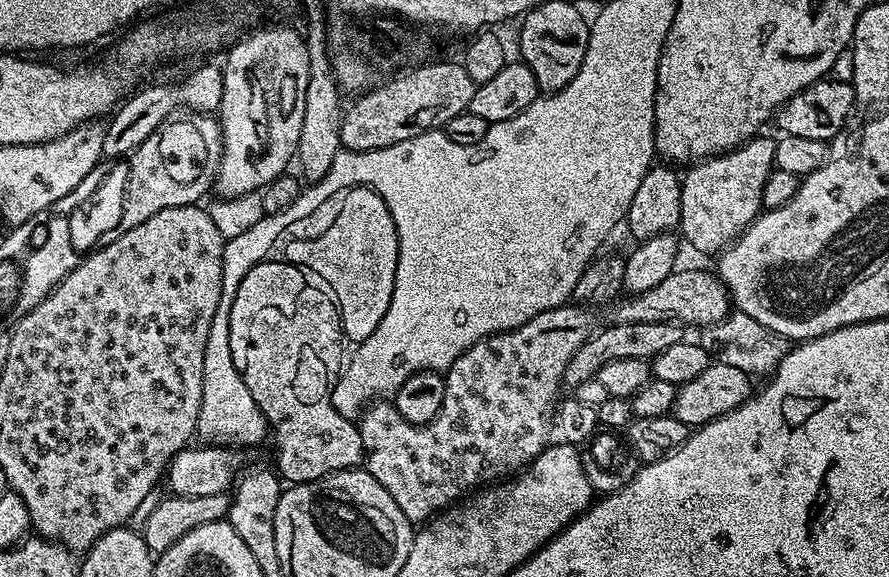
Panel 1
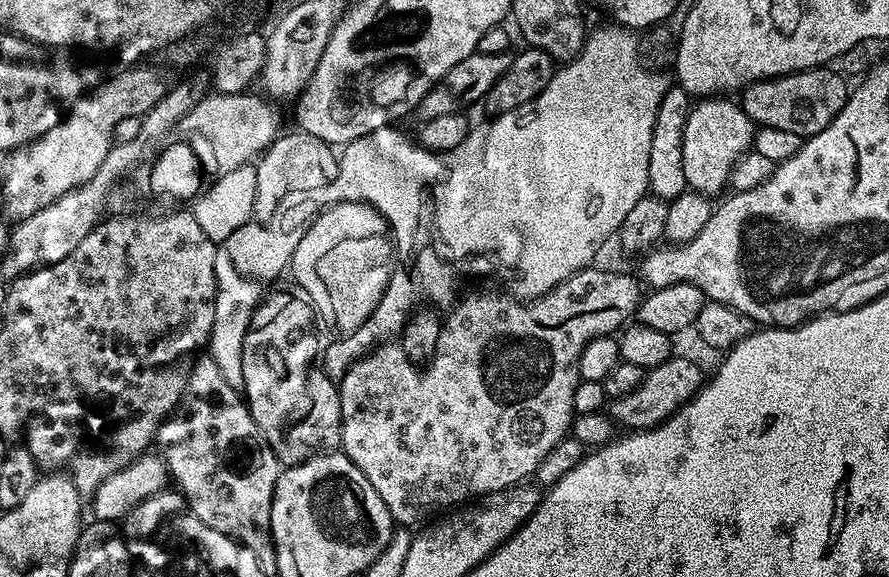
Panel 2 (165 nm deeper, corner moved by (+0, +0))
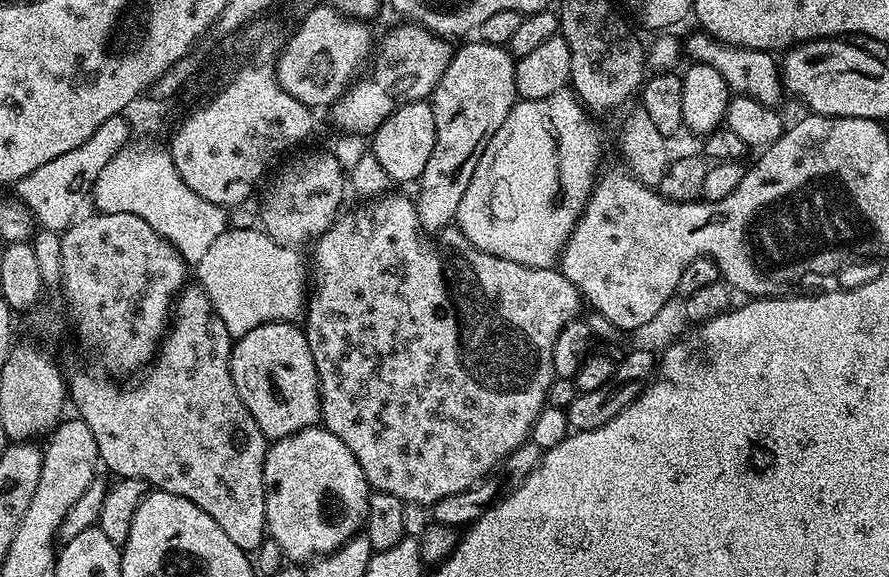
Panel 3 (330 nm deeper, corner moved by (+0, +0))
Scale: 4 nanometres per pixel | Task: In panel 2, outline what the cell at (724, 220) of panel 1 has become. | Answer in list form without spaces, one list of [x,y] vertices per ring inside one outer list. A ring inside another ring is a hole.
[[[697,99],[686,118],[686,134],[682,134],[682,174],[686,174],[688,188],[709,198],[716,198],[723,188],[727,189],[729,187],[728,175],[732,173],[732,167],[744,157],[745,152],[753,147],[757,129],[757,125],[744,113],[735,99]]]

